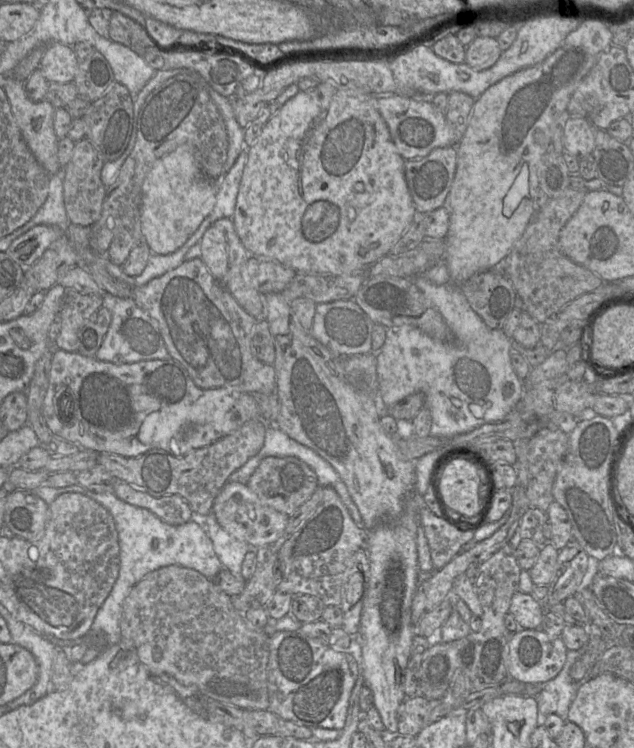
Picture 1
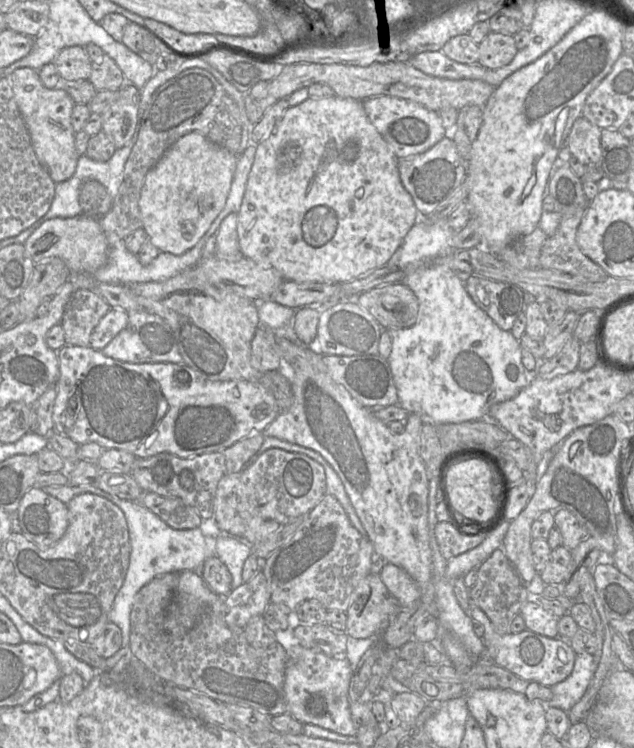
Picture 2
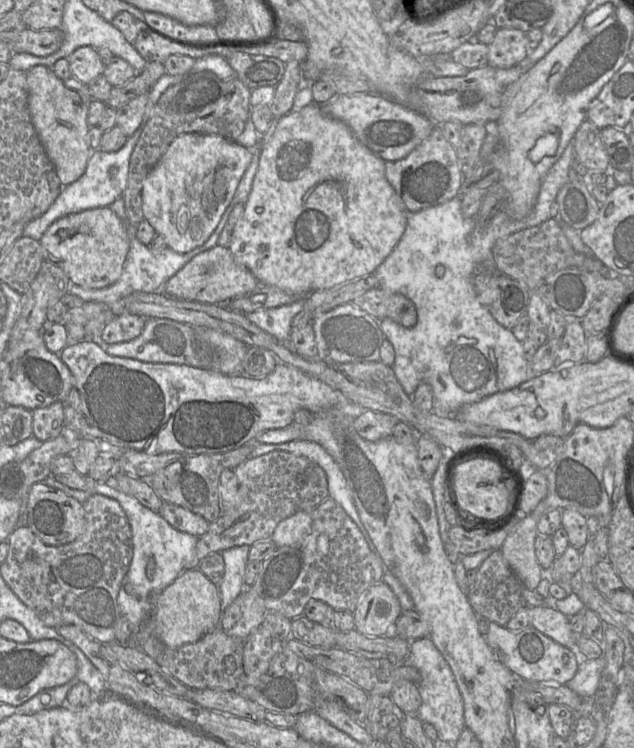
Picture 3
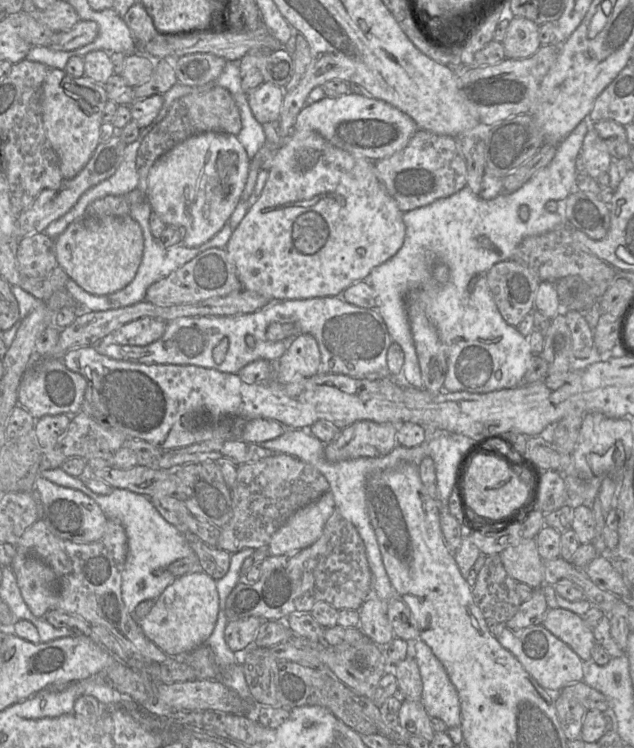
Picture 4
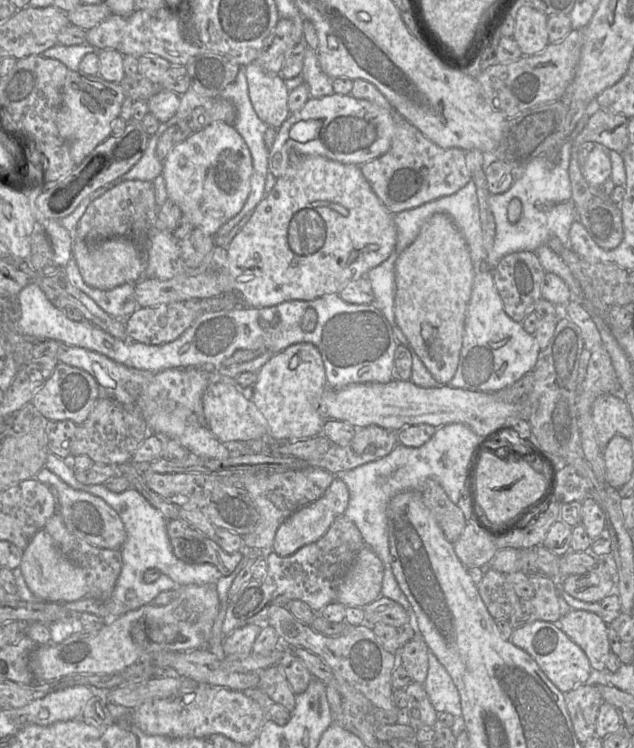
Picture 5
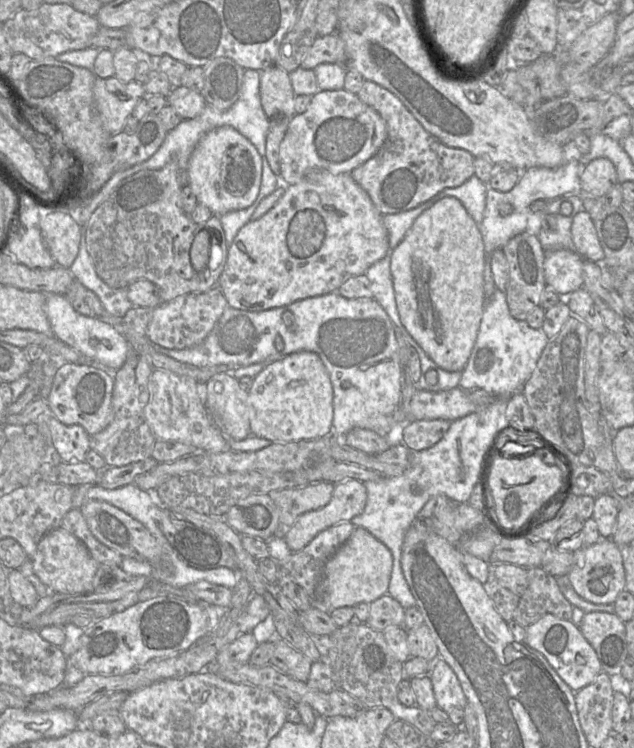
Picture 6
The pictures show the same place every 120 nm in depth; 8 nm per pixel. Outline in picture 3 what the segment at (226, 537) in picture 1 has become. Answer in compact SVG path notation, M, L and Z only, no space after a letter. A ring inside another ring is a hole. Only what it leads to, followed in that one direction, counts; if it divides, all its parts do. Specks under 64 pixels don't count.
M242 545L221 552L225 573L218 587L220 597L220 620L227 607L245 590L244 575L250 546Z

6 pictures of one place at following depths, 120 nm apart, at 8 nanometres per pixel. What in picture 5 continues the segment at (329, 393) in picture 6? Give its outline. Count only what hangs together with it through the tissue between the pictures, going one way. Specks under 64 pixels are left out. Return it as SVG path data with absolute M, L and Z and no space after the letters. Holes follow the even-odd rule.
M298 343L272 356L257 372L254 386L247 392L266 420L266 438L289 442L322 433L326 420L319 413L319 405L326 389L325 368L318 349L310 343Z

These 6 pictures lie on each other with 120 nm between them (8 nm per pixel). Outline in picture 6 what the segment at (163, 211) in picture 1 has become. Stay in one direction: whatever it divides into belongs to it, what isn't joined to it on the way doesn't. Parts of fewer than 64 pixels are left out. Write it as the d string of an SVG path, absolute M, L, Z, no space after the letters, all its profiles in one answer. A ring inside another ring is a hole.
M221 126L205 134L191 154L184 182L197 198L199 204L208 207L214 215L221 216L227 212L242 210L253 204L261 184L262 160L255 146L231 126Z

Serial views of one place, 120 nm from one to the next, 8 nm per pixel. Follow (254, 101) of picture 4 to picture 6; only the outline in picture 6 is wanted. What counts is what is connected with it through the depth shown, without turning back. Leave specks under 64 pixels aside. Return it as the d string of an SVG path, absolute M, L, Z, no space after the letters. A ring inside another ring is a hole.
M278 66L267 67L260 72L260 99L266 116L292 117L295 115L293 92L289 73Z

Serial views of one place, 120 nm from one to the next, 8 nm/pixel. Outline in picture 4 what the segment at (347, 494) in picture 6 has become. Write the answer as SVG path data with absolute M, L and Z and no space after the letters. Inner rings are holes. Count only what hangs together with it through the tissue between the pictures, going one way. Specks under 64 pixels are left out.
M330 490L317 500L297 510L273 535L268 544L269 556L282 556L314 544L326 521L336 510Z

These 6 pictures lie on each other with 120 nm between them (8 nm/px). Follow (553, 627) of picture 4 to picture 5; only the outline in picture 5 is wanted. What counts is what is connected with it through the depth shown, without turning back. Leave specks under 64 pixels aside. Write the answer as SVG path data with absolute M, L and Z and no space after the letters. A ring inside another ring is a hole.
M571 610L559 619L557 625L584 651L593 670L603 671L606 668L607 655L611 652L608 625L598 614L585 610Z

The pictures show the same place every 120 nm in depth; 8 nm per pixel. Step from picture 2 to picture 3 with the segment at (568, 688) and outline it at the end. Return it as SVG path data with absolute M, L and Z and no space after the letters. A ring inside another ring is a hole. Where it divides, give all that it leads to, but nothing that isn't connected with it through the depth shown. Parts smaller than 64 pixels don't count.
M605 654L596 659L586 659L578 665L575 676L565 685L582 698L592 698L597 690L605 664Z

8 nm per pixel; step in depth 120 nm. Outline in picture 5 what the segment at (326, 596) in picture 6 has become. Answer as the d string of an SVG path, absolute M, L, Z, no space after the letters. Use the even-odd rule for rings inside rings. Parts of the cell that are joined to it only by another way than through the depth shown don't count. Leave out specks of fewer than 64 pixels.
M364 545L337 588L336 602L345 607L364 608L382 596L383 575L382 561Z

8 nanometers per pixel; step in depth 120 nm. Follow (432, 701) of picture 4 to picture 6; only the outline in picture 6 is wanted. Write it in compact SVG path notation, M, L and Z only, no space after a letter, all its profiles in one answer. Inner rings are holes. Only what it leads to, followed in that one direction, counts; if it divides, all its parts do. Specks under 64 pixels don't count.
M440 657L430 674L436 704L445 712L453 709L464 709L466 696L452 668Z

